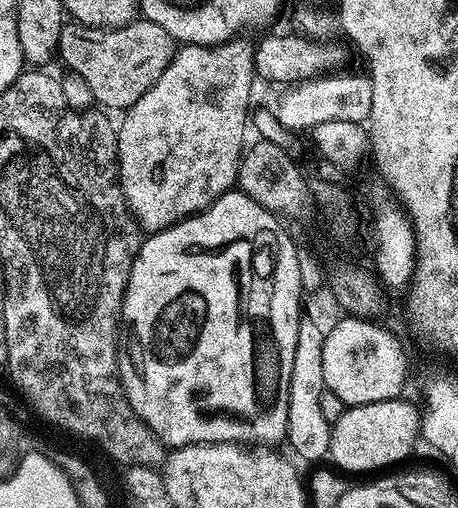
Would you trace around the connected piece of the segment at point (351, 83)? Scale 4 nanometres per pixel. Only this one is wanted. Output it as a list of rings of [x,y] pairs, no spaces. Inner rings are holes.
[[[366,74],[317,75],[286,86],[273,107],[274,117],[282,130],[308,131],[327,121],[368,122],[373,100],[373,83]]]

